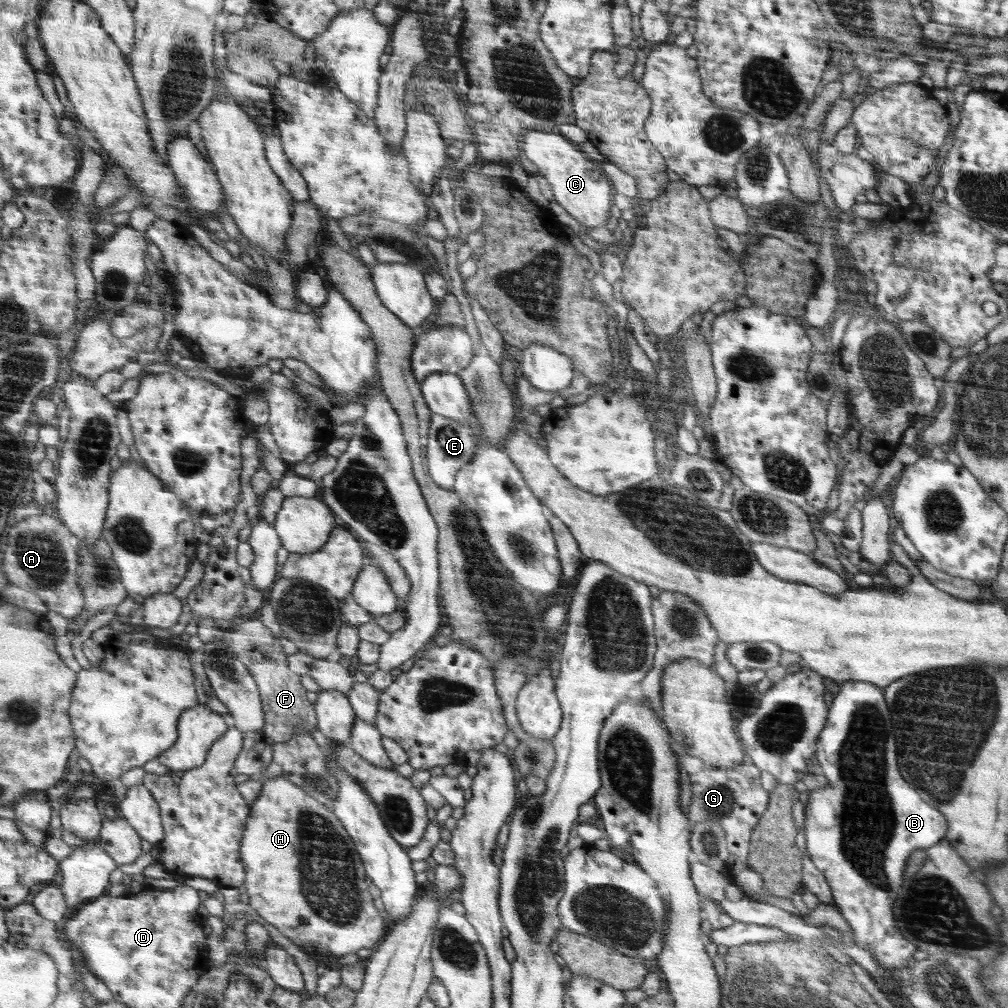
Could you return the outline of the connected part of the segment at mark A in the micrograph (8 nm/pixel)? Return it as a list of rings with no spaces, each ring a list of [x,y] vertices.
[[[46,514],[31,516],[16,523],[11,529],[4,569],[14,584],[36,592],[50,610],[73,622],[86,607],[85,592],[80,582],[80,544],[76,534],[59,517]]]

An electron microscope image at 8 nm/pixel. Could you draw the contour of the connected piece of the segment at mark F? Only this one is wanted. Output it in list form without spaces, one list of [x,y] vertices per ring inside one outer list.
[[[199,617],[198,635],[204,644],[223,640],[231,644],[250,669],[251,675],[254,677],[257,687],[260,689],[263,707],[266,711],[266,728],[263,732],[269,736],[275,743],[288,742],[297,730],[305,730],[310,735],[313,734],[317,727],[317,716],[315,708],[308,699],[306,699],[306,688],[300,682],[301,675],[290,670],[287,665],[287,654],[284,653],[279,639],[273,632],[264,626],[264,623],[258,619],[250,619],[244,622],[236,630],[224,631],[215,626],[215,622],[211,617]]]

